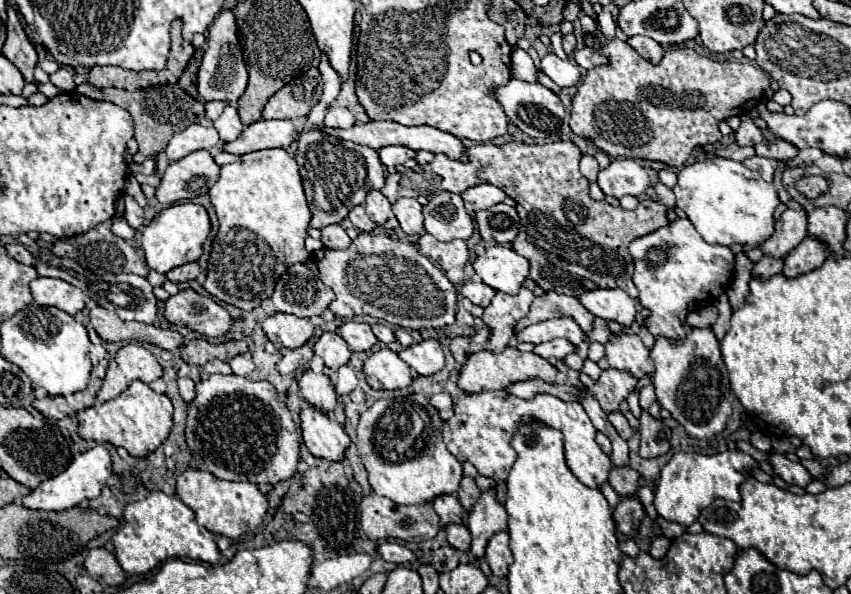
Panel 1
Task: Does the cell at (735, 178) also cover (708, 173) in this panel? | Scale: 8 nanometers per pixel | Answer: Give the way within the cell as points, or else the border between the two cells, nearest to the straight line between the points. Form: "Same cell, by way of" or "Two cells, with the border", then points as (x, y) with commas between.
Same cell, by way of (722, 178)

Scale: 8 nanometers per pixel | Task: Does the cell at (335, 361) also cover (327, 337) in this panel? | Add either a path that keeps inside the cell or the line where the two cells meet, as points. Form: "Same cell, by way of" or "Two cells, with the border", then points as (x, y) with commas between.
Same cell, by way of (330, 349)

